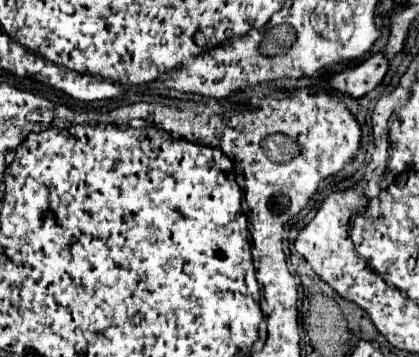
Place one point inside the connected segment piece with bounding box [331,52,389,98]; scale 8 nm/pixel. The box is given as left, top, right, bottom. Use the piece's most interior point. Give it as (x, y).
(356, 82)

